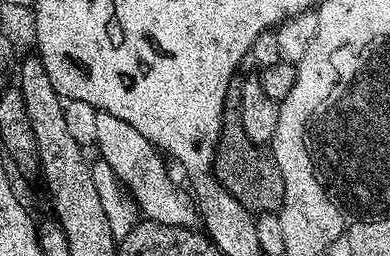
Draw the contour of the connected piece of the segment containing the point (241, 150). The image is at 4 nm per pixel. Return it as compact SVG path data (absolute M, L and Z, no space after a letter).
M235 82L230 85L226 95L226 105L222 111L222 133L218 135L218 149L212 171L224 190L248 211L255 214L278 212L284 198L284 182L278 184L278 192L274 192L274 172L270 172L270 164L262 164L262 153L266 148L250 140L244 132L244 126L241 125L241 88L241 83Z

